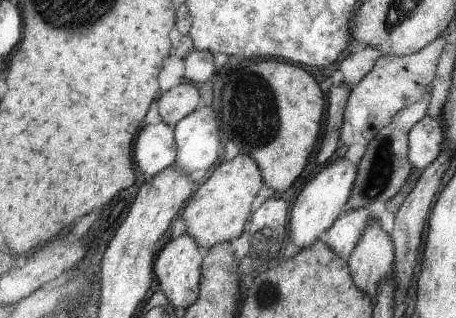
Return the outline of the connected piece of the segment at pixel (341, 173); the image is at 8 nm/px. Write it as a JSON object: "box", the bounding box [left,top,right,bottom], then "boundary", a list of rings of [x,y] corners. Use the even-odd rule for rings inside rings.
{"box":[290,157,357,248],"boundary":[[[345,157],[338,158],[328,165],[304,186],[291,208],[290,241],[298,248],[311,247],[318,240],[319,234],[326,232],[335,220],[346,212],[344,206],[352,194],[357,166]]]}

